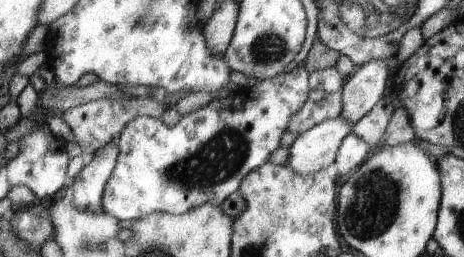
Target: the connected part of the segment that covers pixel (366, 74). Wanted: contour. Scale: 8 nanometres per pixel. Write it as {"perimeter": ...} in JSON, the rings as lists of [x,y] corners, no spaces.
{"perimeter":[[[371,60],[357,67],[345,79],[340,116],[352,124],[363,119],[387,95],[387,79],[388,60]]]}

